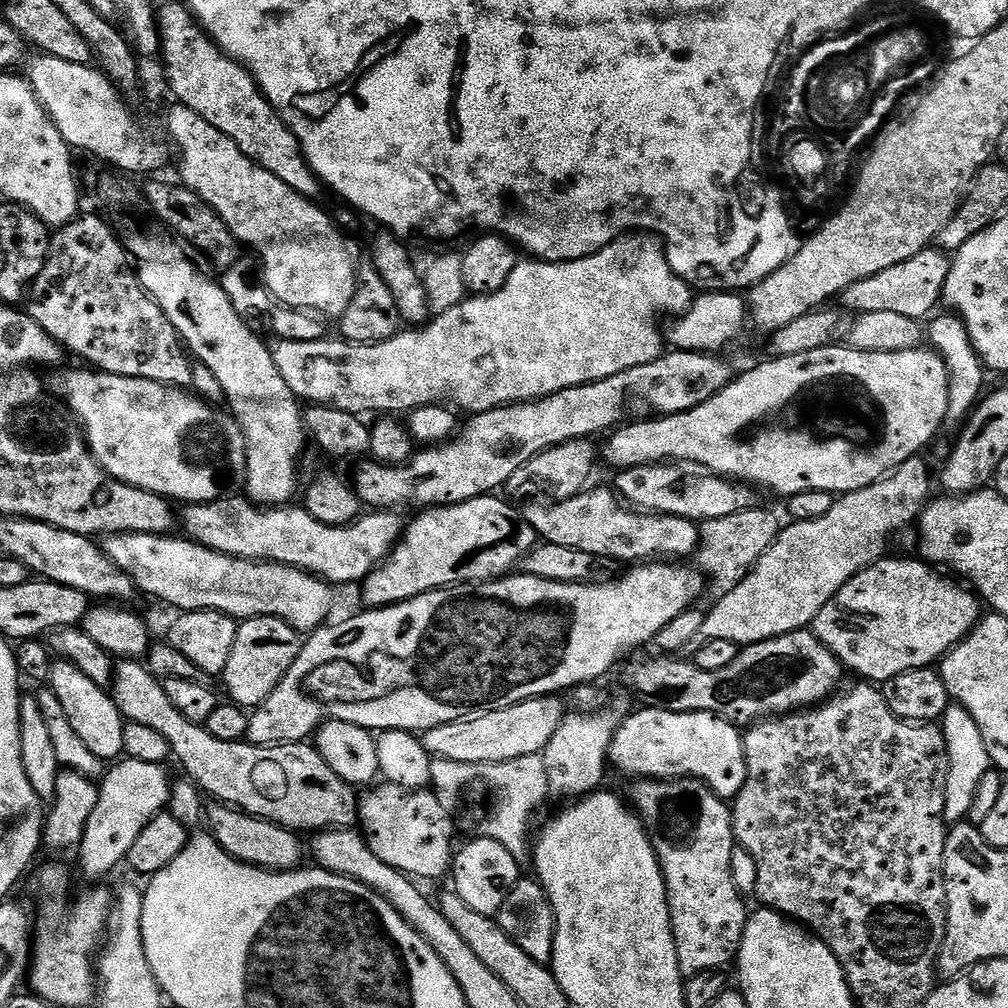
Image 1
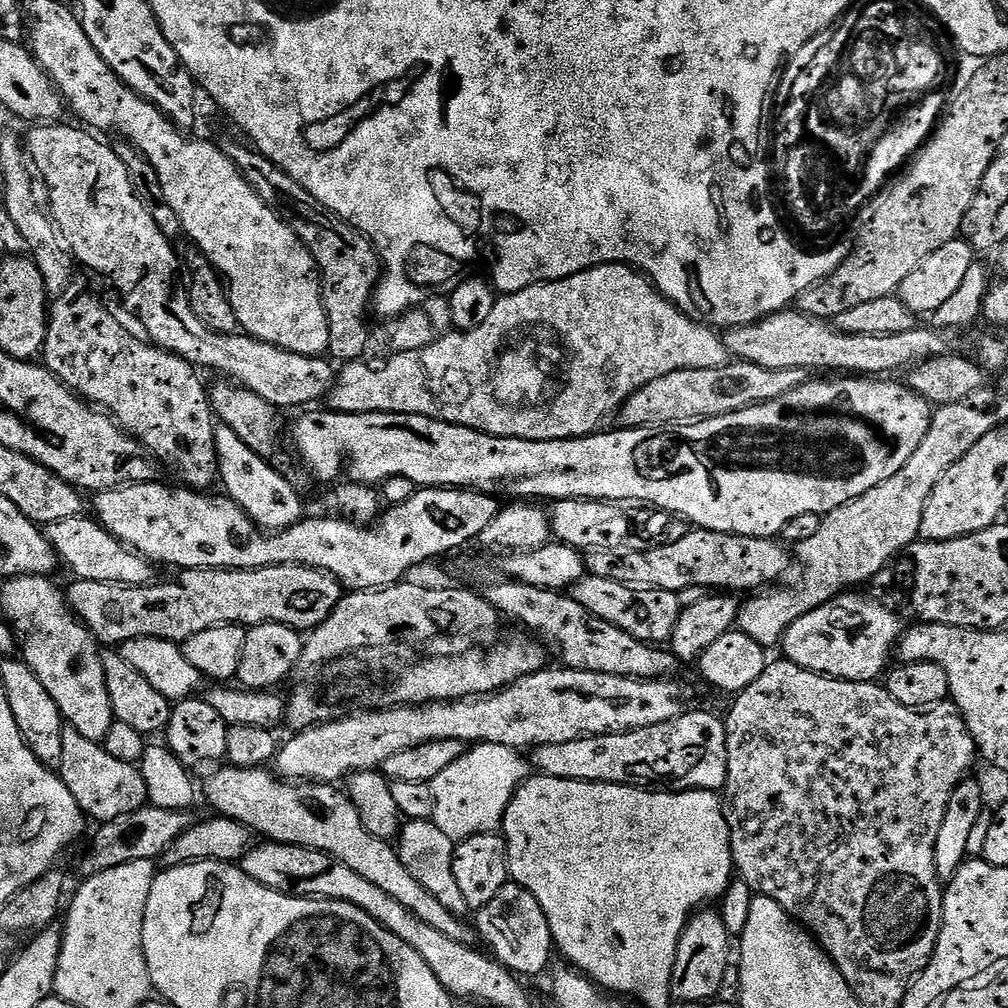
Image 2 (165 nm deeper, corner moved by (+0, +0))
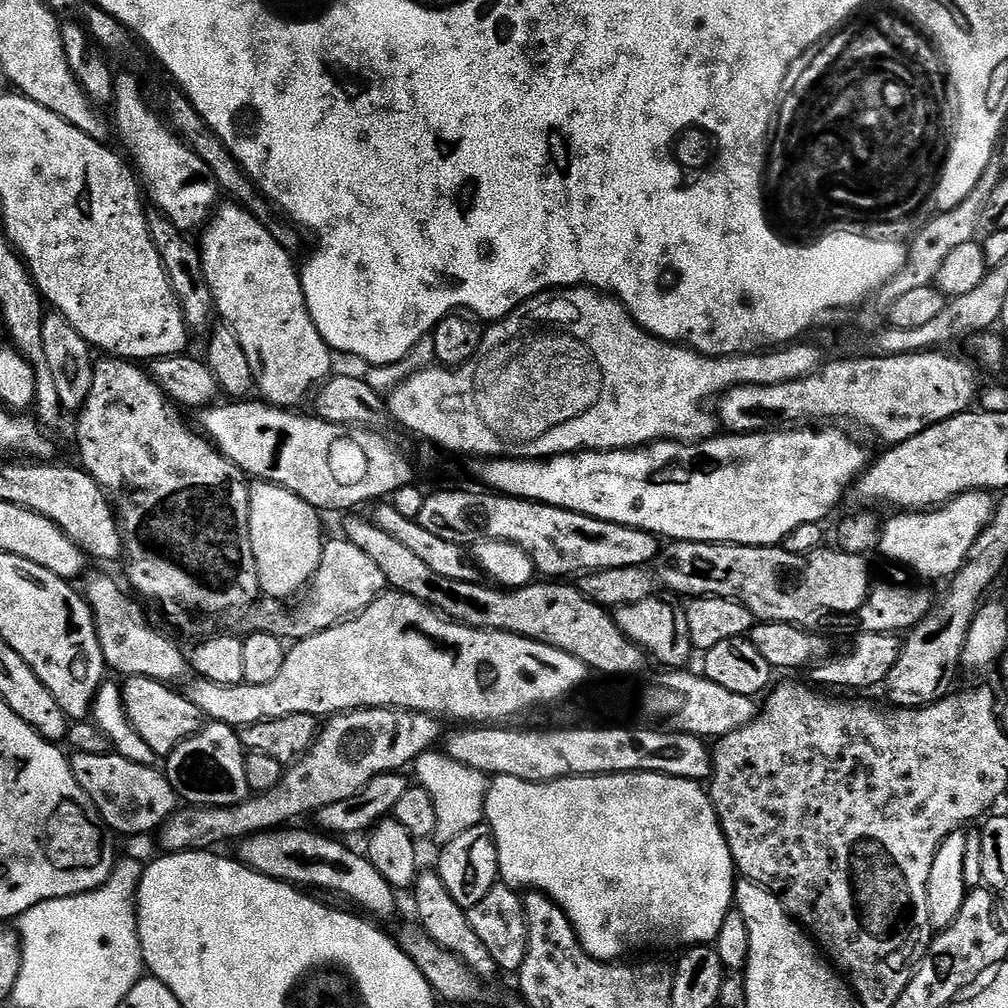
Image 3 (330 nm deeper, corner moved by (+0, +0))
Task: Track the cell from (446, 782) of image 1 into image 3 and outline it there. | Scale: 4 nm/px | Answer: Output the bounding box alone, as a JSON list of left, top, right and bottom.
[415,750,488,846]

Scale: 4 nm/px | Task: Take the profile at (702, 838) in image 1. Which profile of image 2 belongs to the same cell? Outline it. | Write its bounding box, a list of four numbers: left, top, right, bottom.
[672,910,734,1005]

